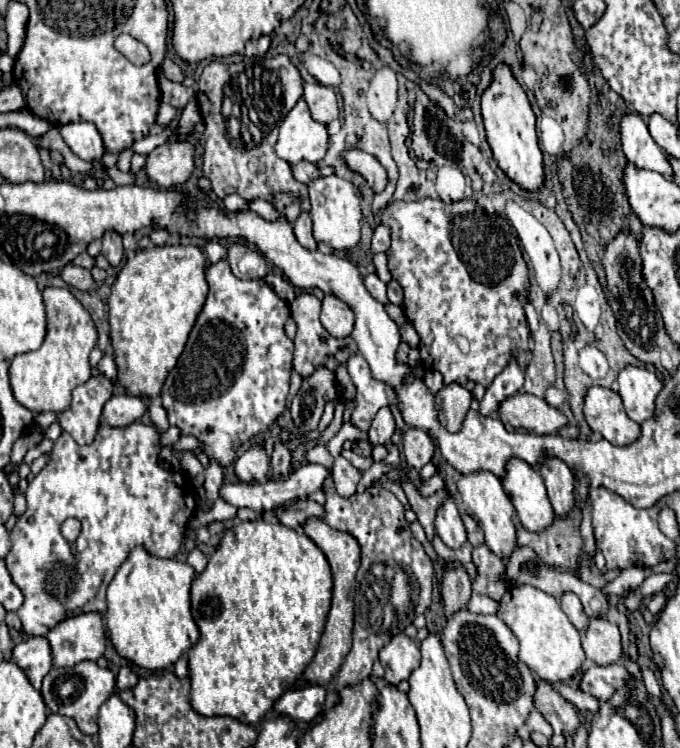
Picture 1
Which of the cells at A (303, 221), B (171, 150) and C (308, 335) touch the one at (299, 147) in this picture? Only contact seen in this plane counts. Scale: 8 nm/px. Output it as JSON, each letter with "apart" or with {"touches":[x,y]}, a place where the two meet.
{"A":"apart","B":"apart","C":"apart"}

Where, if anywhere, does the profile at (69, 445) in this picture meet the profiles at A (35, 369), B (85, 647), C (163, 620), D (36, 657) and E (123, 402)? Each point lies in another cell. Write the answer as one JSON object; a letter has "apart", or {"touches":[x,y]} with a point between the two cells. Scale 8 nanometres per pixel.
{"A":"apart","B":{"touches":[72,617]},"C":{"touches":[125,561]},"D":{"touches":[35,635]},"E":{"touches":[119,427]}}

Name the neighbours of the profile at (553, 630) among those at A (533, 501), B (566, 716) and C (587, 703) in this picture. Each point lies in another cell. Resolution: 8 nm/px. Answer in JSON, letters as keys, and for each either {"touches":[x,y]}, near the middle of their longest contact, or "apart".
{"A":"apart","B":{"touches":[544,680]},"C":{"touches":[560,682]}}

